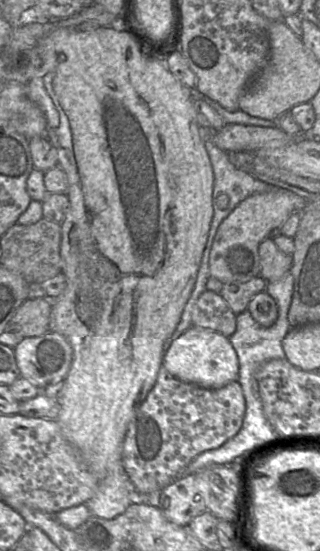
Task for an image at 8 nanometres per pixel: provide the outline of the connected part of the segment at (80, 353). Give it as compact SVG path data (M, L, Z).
M104 26L79 31L58 28L39 42L41 64L33 78L26 84L28 98L46 117L45 137L55 148L58 167L66 174L69 207L61 226L60 257L62 274L66 279L64 291L51 300L50 331L61 334L73 350L73 360L64 379L59 396L59 414L56 420L66 440L78 451L82 462L97 478L97 490L84 505L92 516L113 519L134 503L134 484L123 465L122 451L127 428L136 410L154 387L163 360L163 345L180 322L184 307L195 286L204 249L214 215L212 195L214 174L212 165L201 139L196 111L193 106L193 90L183 86L167 69L164 60L144 57L134 38L118 26Z

